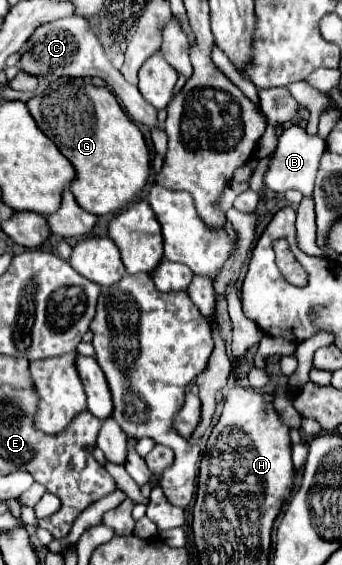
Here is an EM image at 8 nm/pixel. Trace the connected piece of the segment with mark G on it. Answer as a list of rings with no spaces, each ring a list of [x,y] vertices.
[[[69,81],[65,87],[49,87],[41,95],[35,95],[27,101],[27,107],[39,129],[49,139],[53,139],[59,151],[73,163],[77,179],[71,183],[69,189],[85,211],[93,215],[117,215],[139,199],[139,193],[143,191],[151,173],[151,151],[145,143],[141,129],[127,117],[127,113],[121,109],[115,95],[107,87],[95,87],[93,83],[83,81]]]

